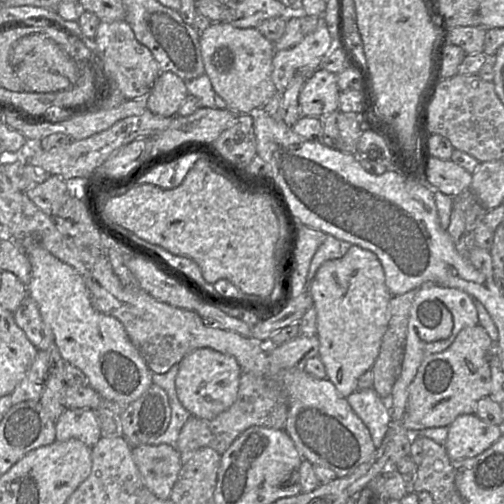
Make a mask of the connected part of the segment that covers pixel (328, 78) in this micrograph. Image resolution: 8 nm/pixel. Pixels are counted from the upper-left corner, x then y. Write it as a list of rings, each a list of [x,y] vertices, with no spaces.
[[[317,69],[307,79],[299,94],[301,116],[321,117],[338,110],[340,90],[337,75]]]

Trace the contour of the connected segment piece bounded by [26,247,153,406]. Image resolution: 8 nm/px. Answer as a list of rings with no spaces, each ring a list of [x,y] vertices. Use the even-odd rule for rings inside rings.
[[[43,247],[26,249],[26,253],[31,263],[28,296],[35,300],[43,321],[51,328],[54,342],[63,360],[80,369],[88,378],[89,385],[103,398],[125,406],[138,399],[153,384],[152,372],[131,342],[121,322],[94,309],[84,281],[73,267]]]

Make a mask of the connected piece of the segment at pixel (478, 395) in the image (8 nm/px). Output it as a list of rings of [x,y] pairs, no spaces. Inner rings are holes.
[[[475,325],[460,330],[445,351],[422,360],[408,387],[403,425],[409,432],[449,427],[458,416],[475,413],[478,401],[491,393],[488,352],[481,347],[492,347],[494,352],[495,342],[481,325]]]

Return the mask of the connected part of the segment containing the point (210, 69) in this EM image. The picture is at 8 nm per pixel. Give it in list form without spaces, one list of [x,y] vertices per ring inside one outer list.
[[[213,22],[200,36],[202,60],[214,91],[227,104],[227,109],[235,115],[253,113],[278,93],[272,74],[272,60],[275,54],[274,42],[266,39],[257,28],[236,28],[229,23]]]

